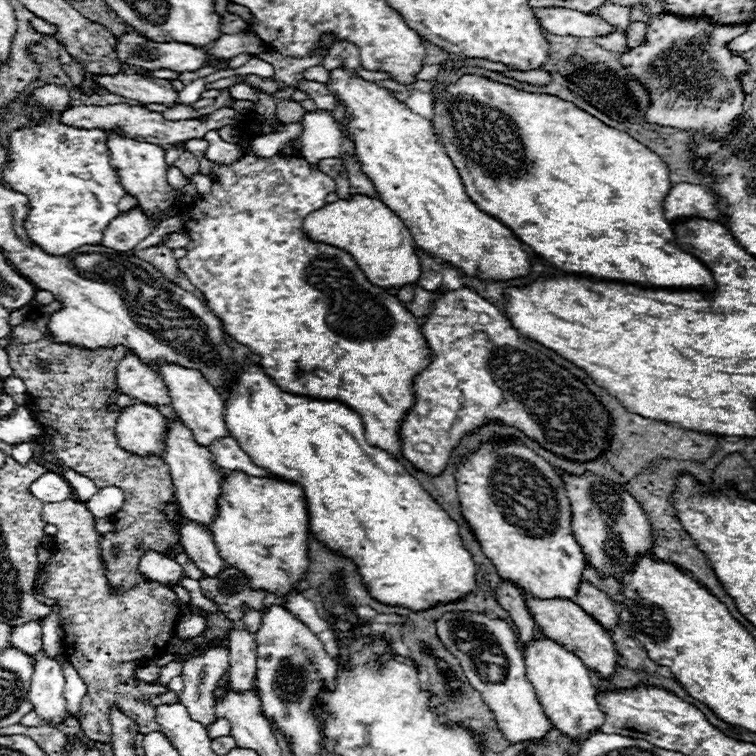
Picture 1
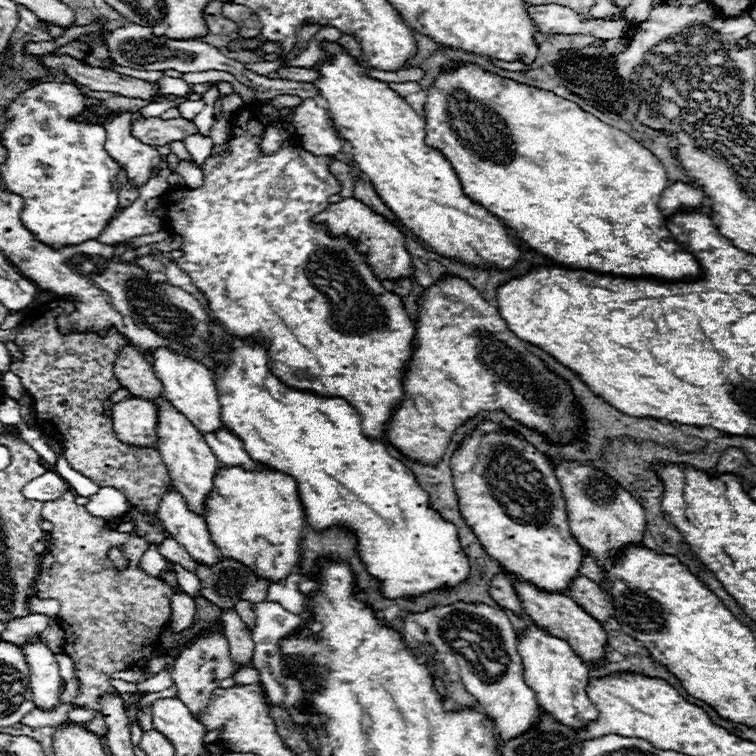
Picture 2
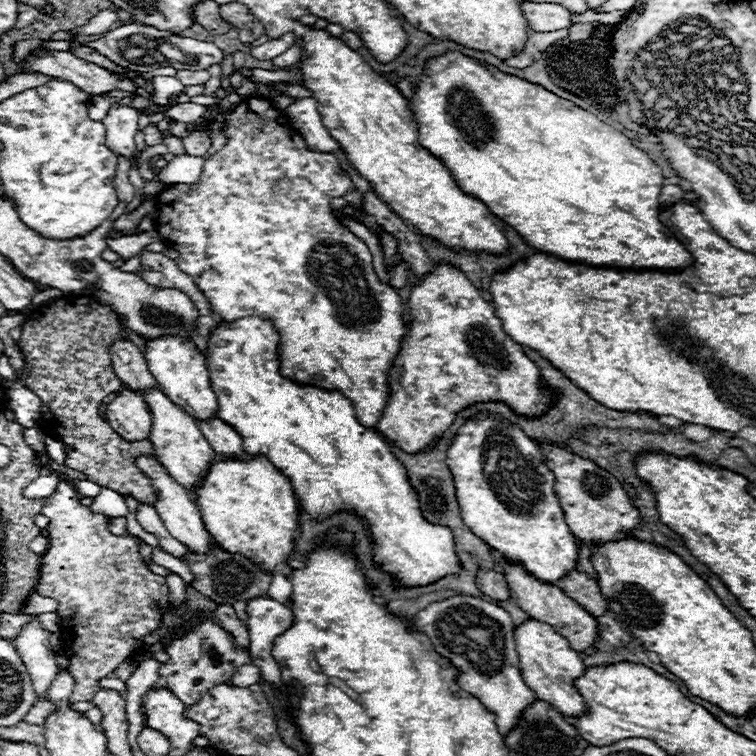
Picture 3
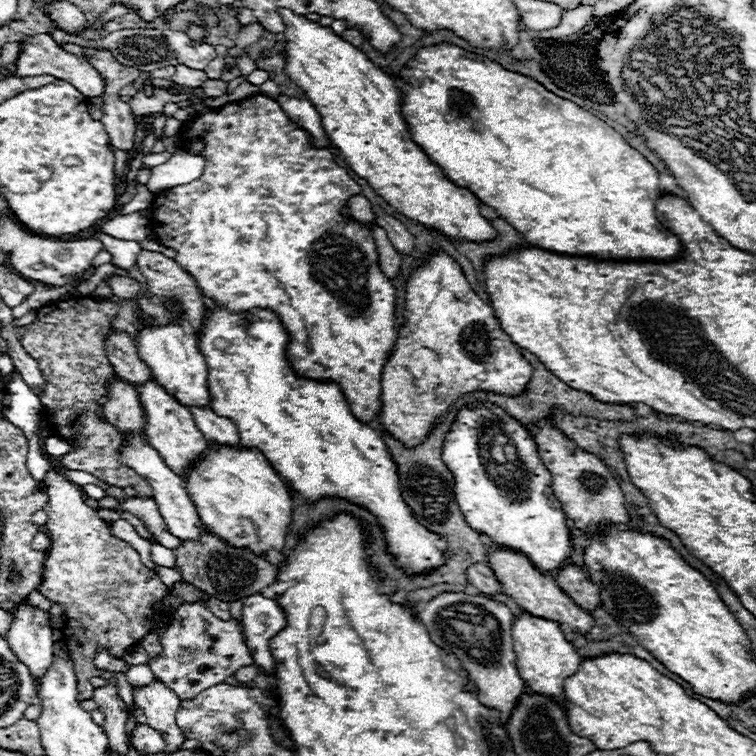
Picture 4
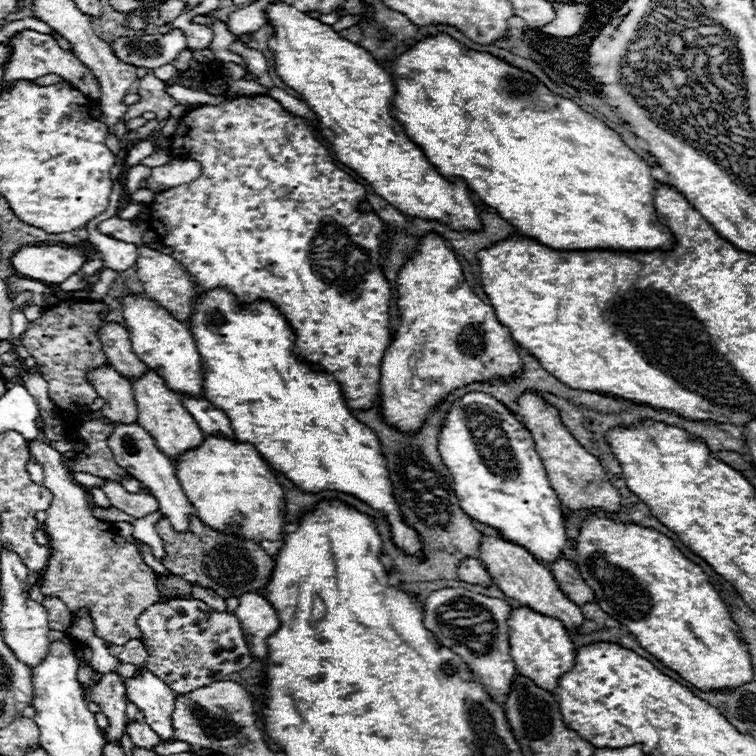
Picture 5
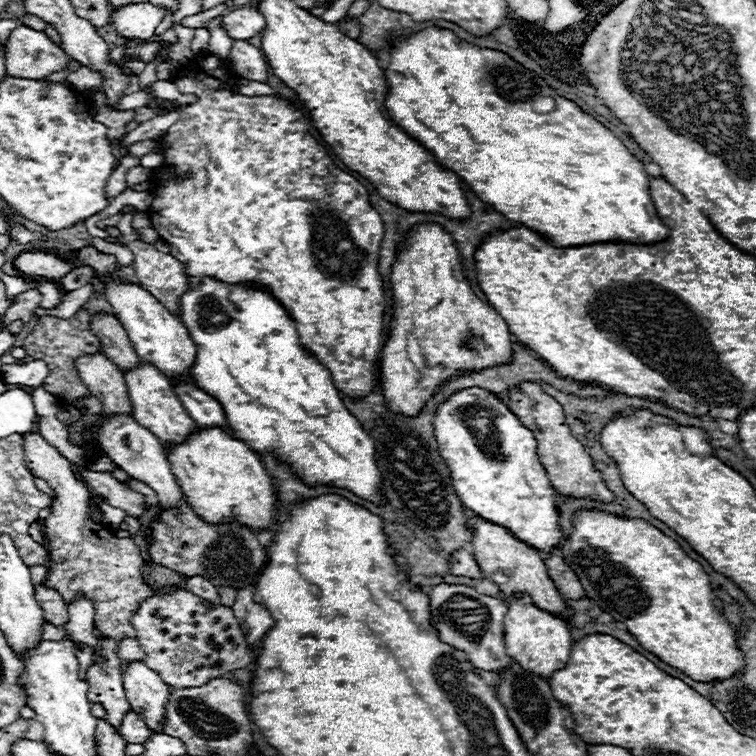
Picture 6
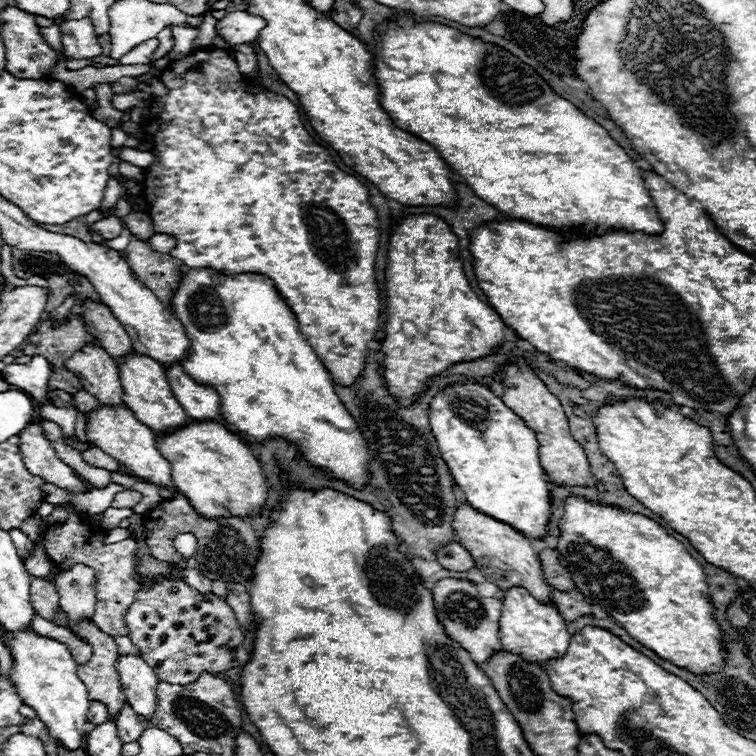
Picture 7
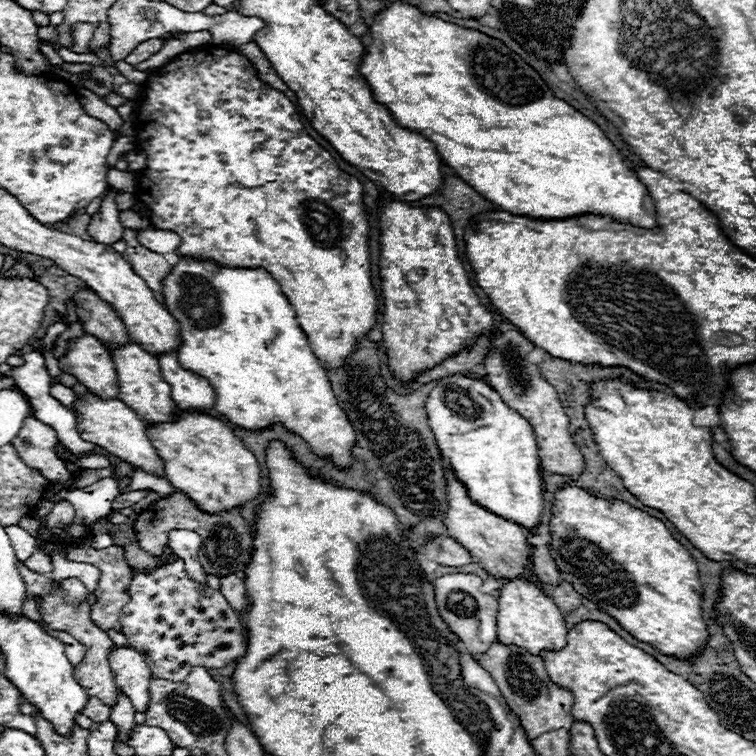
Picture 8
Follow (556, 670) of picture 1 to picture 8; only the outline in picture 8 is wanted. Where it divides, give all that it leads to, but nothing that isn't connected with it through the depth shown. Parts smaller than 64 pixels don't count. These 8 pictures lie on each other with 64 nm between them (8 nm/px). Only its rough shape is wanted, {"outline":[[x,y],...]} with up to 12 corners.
{"outline":[[534,582],[502,584],[502,644],[562,650],[564,616]]}

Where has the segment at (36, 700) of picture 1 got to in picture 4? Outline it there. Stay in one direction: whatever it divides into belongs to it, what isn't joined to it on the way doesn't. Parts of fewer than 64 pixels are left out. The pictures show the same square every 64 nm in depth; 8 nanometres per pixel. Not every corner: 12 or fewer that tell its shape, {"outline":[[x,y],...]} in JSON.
{"outline":[[20,602],[6,634],[36,682],[54,662],[46,612]]}

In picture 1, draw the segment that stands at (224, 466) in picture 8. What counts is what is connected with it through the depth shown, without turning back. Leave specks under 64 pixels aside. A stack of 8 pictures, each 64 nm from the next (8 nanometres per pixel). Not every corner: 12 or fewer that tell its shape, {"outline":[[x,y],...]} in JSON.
{"outline":[[222,478],[224,562],[286,600],[308,570],[298,484]]}

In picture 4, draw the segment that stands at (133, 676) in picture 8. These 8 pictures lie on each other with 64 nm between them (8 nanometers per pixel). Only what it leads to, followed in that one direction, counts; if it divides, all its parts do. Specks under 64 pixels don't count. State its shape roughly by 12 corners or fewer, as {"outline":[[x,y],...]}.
{"outline":[[162,682],[134,690],[134,702],[180,752],[186,734],[176,724],[180,698]]}

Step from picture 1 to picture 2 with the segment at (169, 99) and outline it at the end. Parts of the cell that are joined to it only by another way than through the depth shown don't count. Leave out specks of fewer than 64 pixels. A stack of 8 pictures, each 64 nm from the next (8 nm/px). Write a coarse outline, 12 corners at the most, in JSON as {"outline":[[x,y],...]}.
{"outline":[[48,56],[88,90],[152,100],[160,86],[68,56]]}

